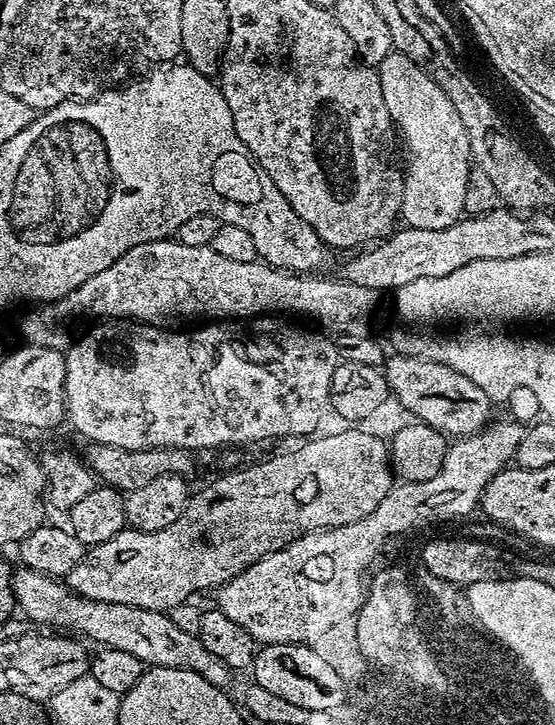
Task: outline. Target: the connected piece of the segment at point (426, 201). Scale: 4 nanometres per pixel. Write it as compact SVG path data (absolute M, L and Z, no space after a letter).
M390 51L378 66L382 82L382 98L386 98L386 110L390 110L392 123L402 141L402 152L408 155L408 164L403 165L404 193L400 216L408 222L452 222L464 208L464 199L469 199L468 174L474 157L470 150L470 138L448 91L430 72L425 72L406 54Z

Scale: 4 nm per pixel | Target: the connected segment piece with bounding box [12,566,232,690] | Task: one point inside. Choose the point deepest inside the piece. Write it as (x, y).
(151, 636)

